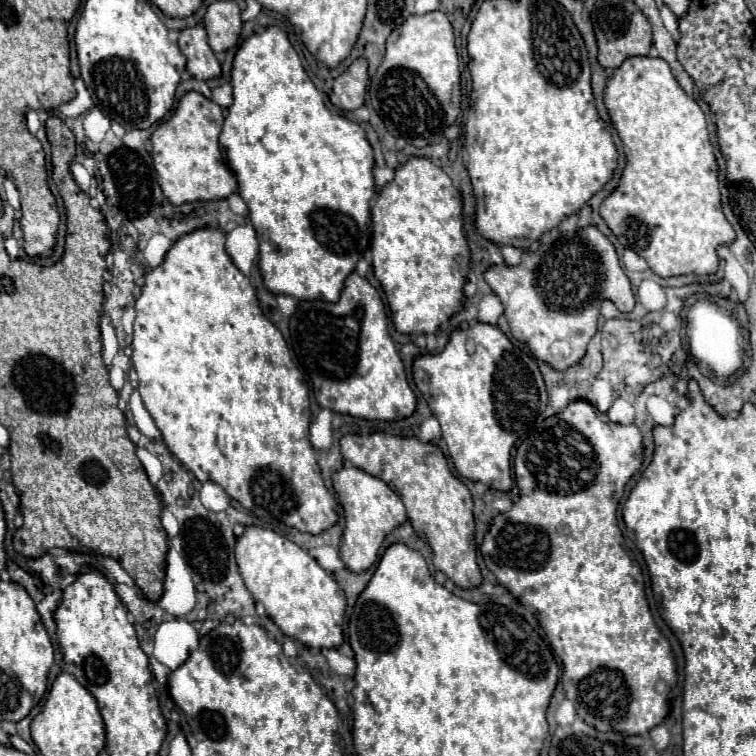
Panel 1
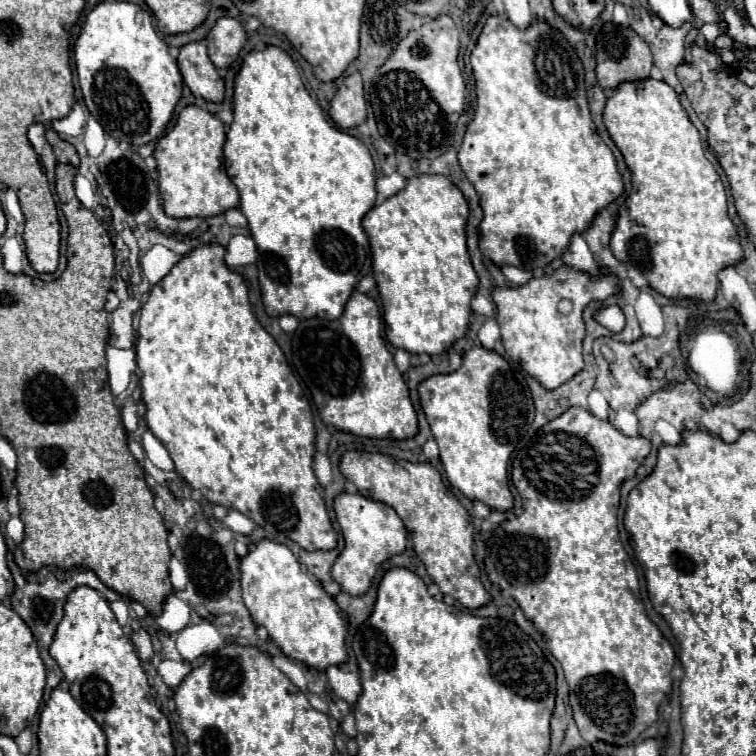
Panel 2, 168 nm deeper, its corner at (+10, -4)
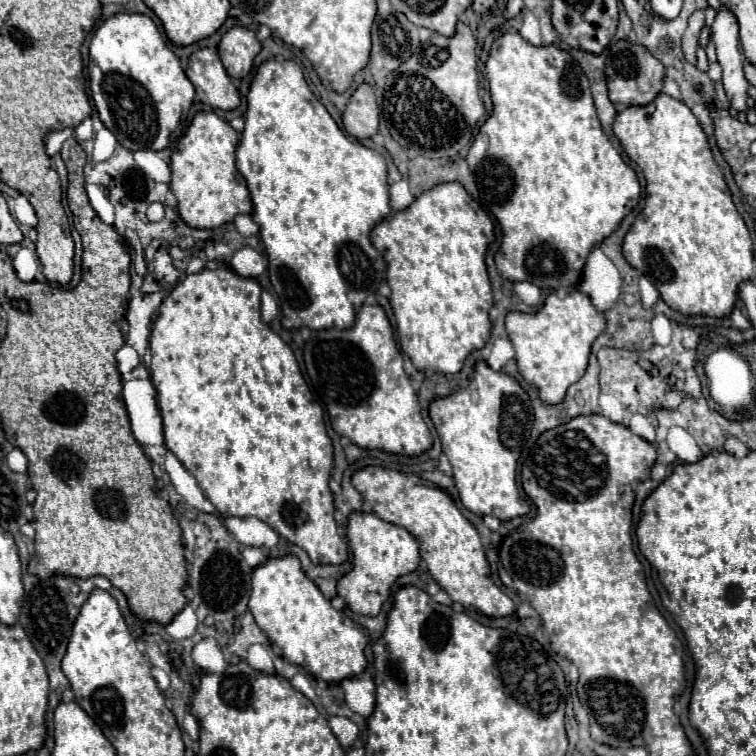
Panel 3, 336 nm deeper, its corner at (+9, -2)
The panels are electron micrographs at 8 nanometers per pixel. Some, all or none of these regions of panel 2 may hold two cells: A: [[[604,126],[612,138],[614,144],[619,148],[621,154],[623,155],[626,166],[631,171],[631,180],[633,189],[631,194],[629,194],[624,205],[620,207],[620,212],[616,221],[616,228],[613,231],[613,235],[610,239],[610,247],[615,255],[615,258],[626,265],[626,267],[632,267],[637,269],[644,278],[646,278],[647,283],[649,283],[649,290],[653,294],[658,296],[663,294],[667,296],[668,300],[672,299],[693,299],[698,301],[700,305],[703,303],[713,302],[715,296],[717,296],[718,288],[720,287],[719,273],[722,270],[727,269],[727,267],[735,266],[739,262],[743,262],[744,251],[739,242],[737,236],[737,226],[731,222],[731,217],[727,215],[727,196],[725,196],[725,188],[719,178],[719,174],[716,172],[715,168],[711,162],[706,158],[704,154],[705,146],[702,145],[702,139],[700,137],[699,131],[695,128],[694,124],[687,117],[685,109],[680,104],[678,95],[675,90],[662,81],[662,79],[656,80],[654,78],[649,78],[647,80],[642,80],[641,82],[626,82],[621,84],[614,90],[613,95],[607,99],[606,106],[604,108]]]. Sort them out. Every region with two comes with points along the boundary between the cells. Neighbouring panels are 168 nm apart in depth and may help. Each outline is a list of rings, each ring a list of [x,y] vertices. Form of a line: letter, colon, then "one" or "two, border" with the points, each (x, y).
A: one

